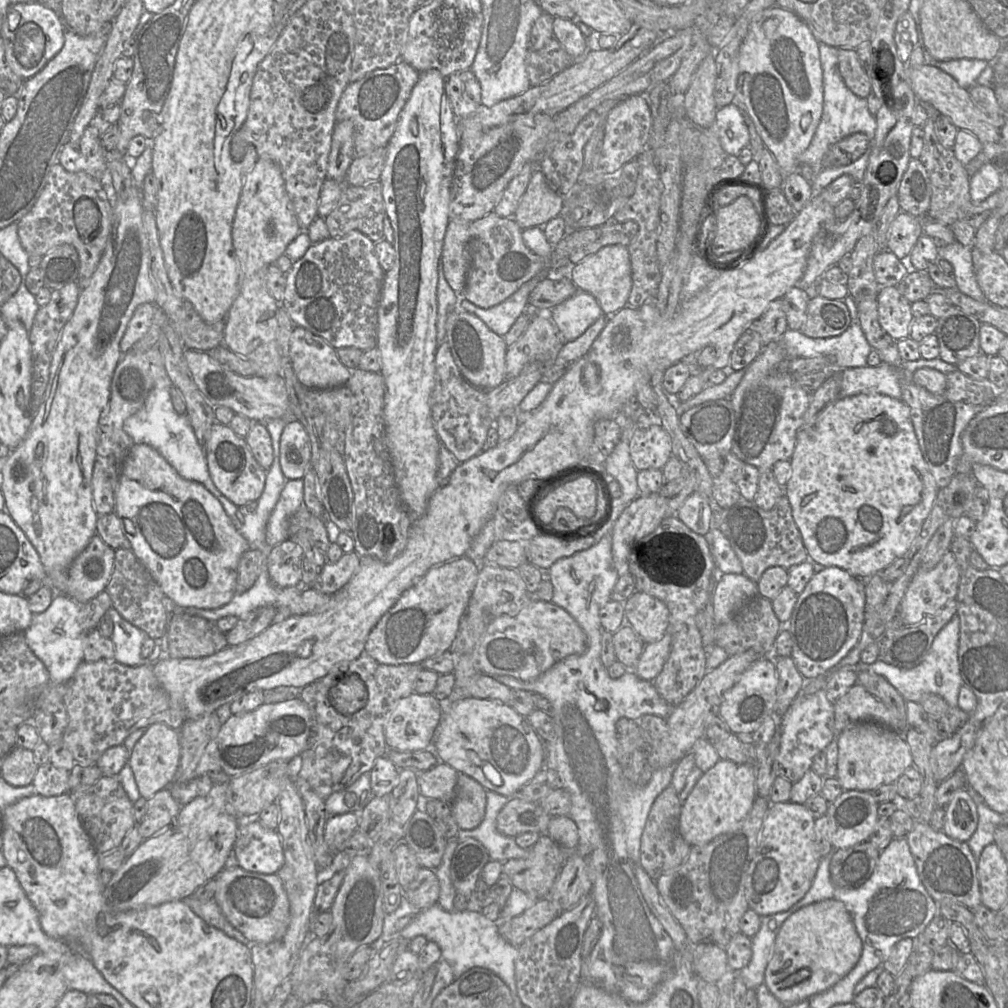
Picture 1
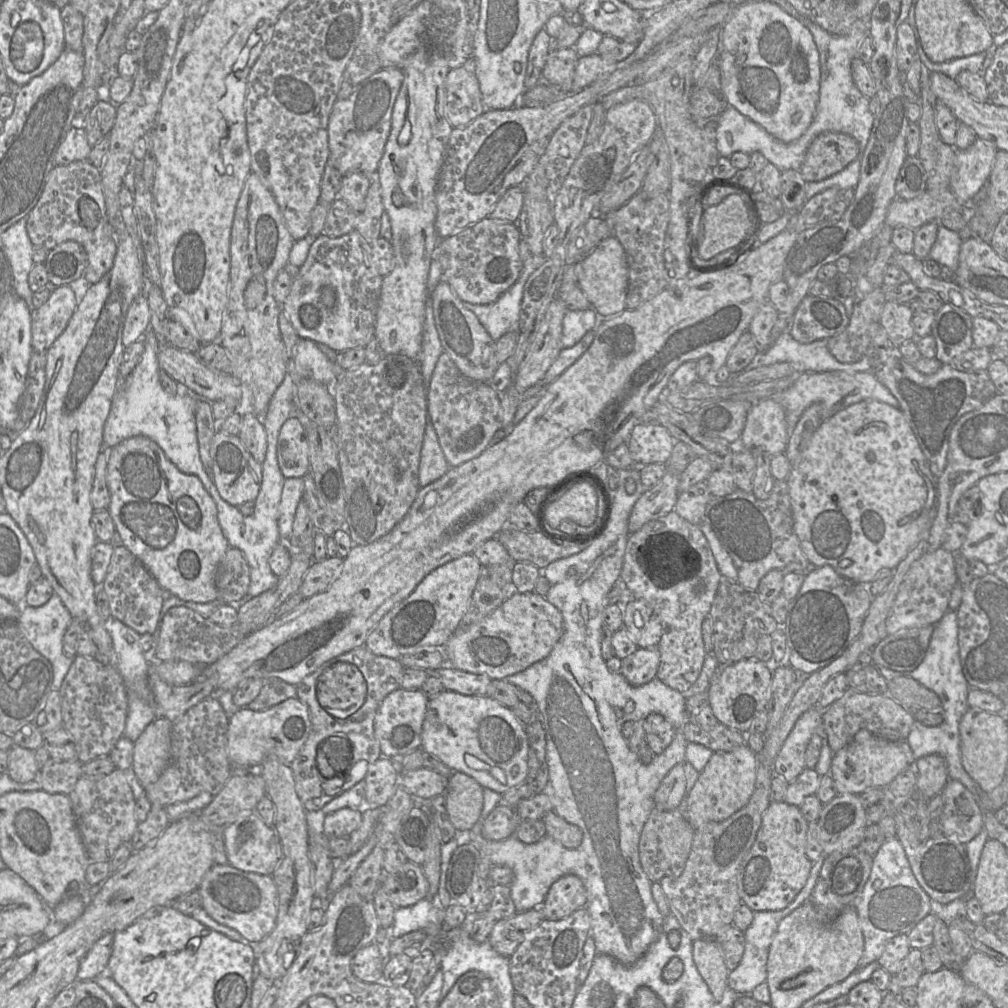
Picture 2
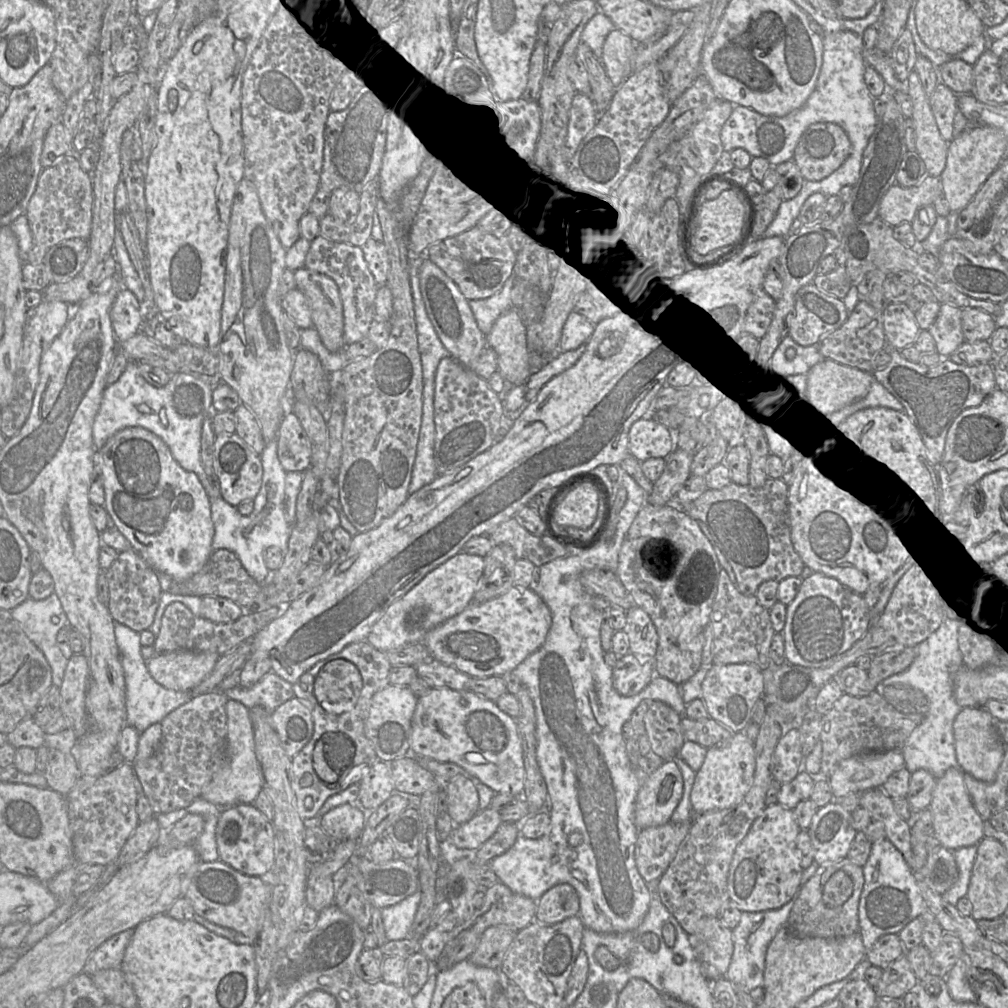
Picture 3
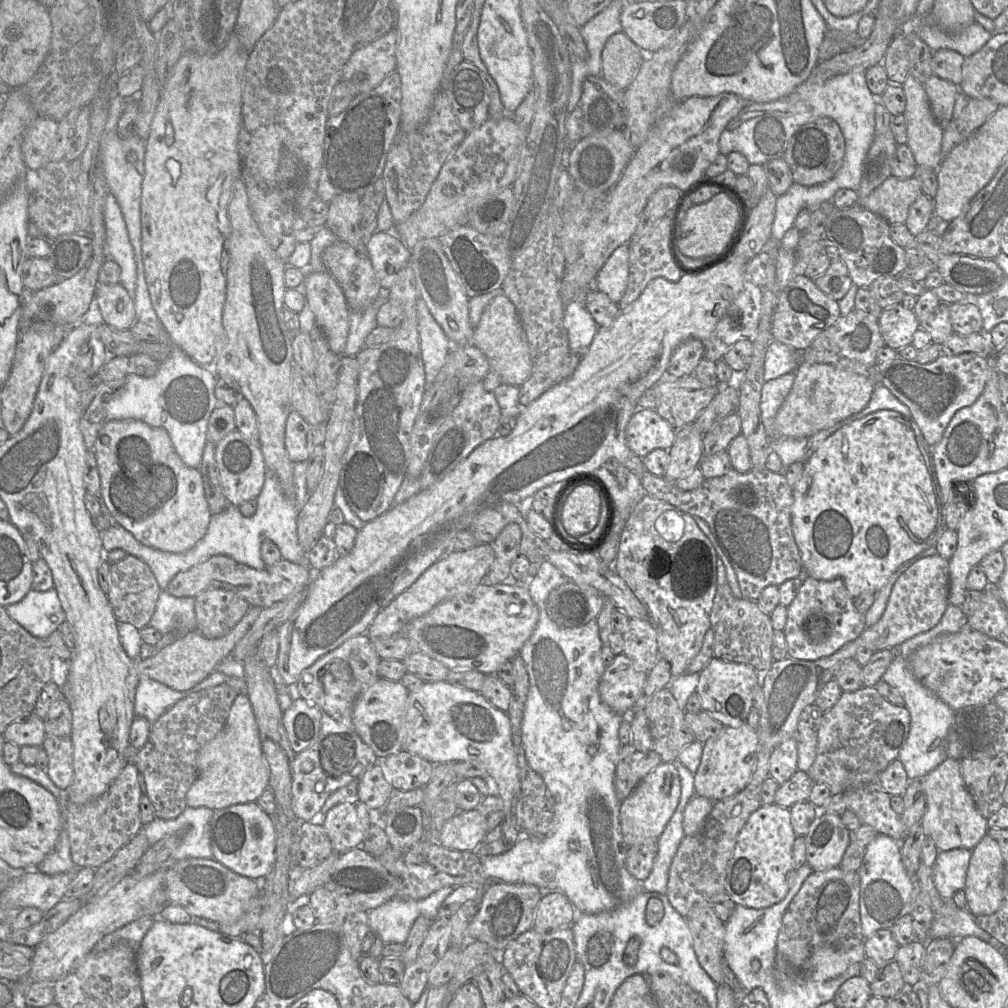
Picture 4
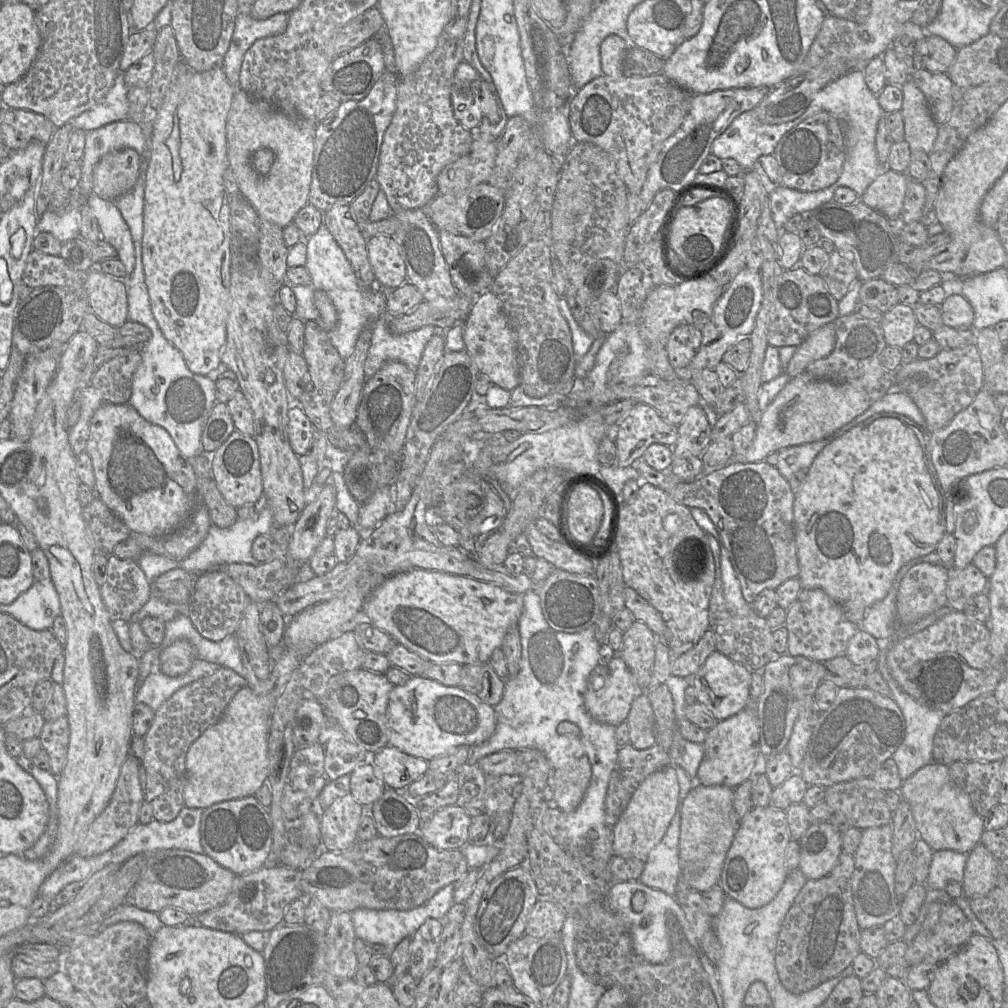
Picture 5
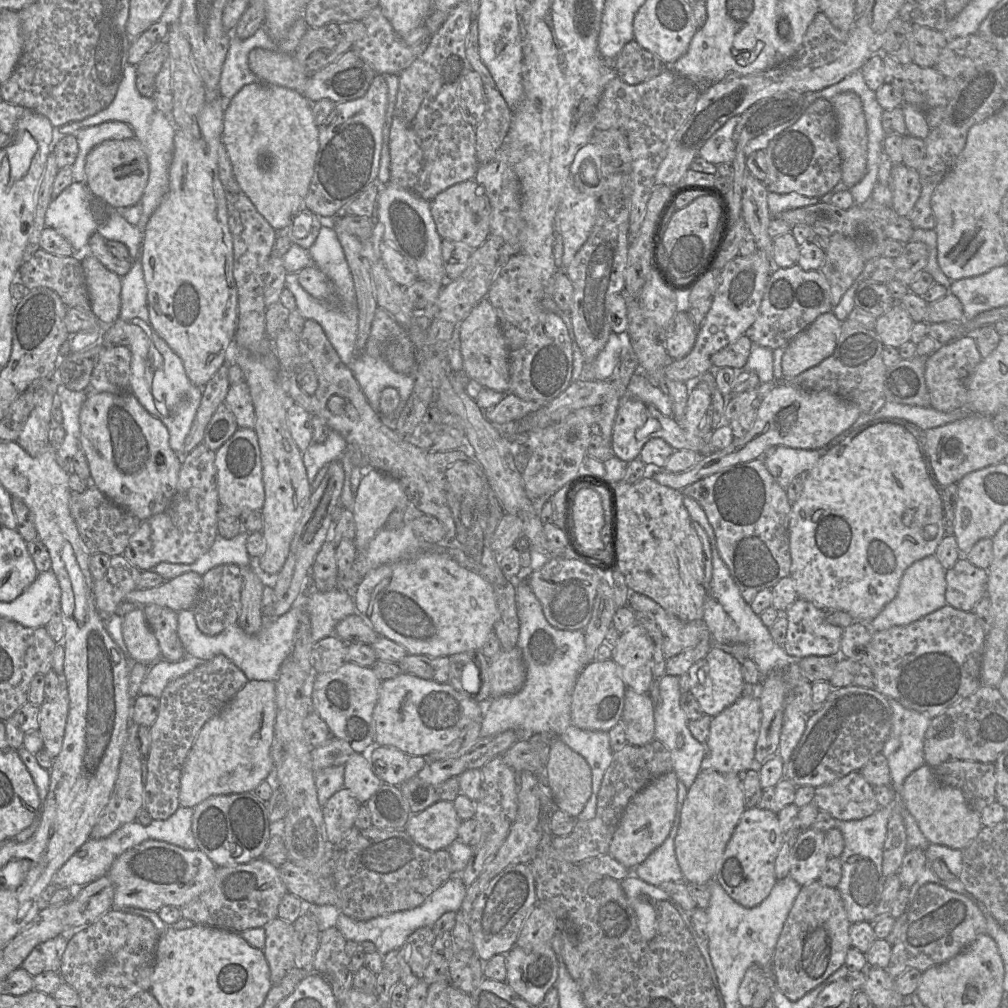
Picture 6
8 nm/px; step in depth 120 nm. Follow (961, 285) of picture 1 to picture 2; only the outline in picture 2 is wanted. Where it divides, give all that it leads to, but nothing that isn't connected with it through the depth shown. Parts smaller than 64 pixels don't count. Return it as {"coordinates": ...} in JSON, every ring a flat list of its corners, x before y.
{"coordinates":[[939,224,936,241,930,250,929,258,936,261,940,266,947,266,955,273,962,241,958,232]]}

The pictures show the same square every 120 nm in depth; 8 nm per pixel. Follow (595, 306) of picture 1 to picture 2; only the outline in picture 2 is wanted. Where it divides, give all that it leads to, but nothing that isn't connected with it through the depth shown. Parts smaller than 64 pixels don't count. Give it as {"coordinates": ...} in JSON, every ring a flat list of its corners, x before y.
{"coordinates":[[592,307,584,310,567,310,562,320,563,348,574,346,588,331,595,330,599,320,600,316]]}

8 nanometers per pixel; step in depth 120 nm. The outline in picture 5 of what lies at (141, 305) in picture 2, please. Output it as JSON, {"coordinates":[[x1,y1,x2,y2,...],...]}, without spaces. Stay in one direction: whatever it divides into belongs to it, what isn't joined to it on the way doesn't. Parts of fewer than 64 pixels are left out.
{"coordinates":[[99,267,86,272,84,289,90,310,106,323,119,328,128,320,126,282,108,276]]}

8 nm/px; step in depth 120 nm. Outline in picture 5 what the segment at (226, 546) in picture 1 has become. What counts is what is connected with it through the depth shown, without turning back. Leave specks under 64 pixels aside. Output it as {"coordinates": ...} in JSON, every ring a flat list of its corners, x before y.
{"coordinates":[[104,402,94,413,86,452,91,458,96,479,96,496,131,530,132,534,161,537,182,526,198,500,198,482,189,459,184,457,170,434,145,420,132,406]]}

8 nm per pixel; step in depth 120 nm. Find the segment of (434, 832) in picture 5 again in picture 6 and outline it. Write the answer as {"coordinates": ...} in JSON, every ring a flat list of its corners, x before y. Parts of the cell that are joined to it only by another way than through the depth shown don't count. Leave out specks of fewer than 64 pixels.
{"coordinates":[[440,800,421,812,413,813,404,830,422,848,436,851,447,849,458,840,461,821,453,802]]}

